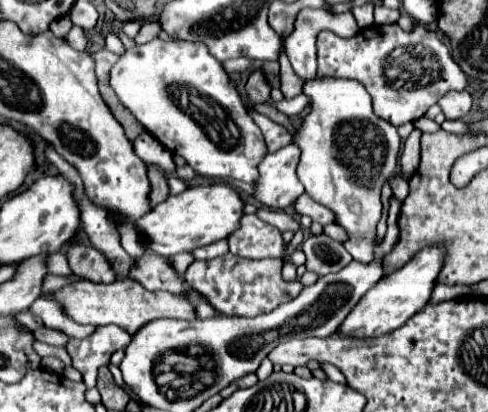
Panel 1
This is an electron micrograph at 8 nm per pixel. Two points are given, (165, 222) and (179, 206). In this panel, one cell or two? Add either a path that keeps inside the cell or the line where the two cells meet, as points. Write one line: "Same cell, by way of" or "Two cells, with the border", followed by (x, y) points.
Same cell, by way of (174, 214)

